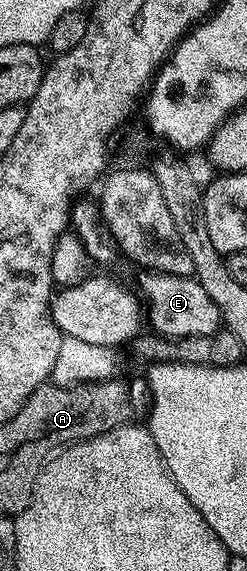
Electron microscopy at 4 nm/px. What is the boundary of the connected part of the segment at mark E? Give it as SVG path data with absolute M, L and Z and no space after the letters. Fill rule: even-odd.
M144 271L139 275L141 277L138 293L146 306L146 321L147 324L148 321L152 324L149 325L151 332L171 339L202 337L221 332L222 322L218 307L214 307L214 299L206 295L206 290L198 284L195 277L179 277L151 271Z

